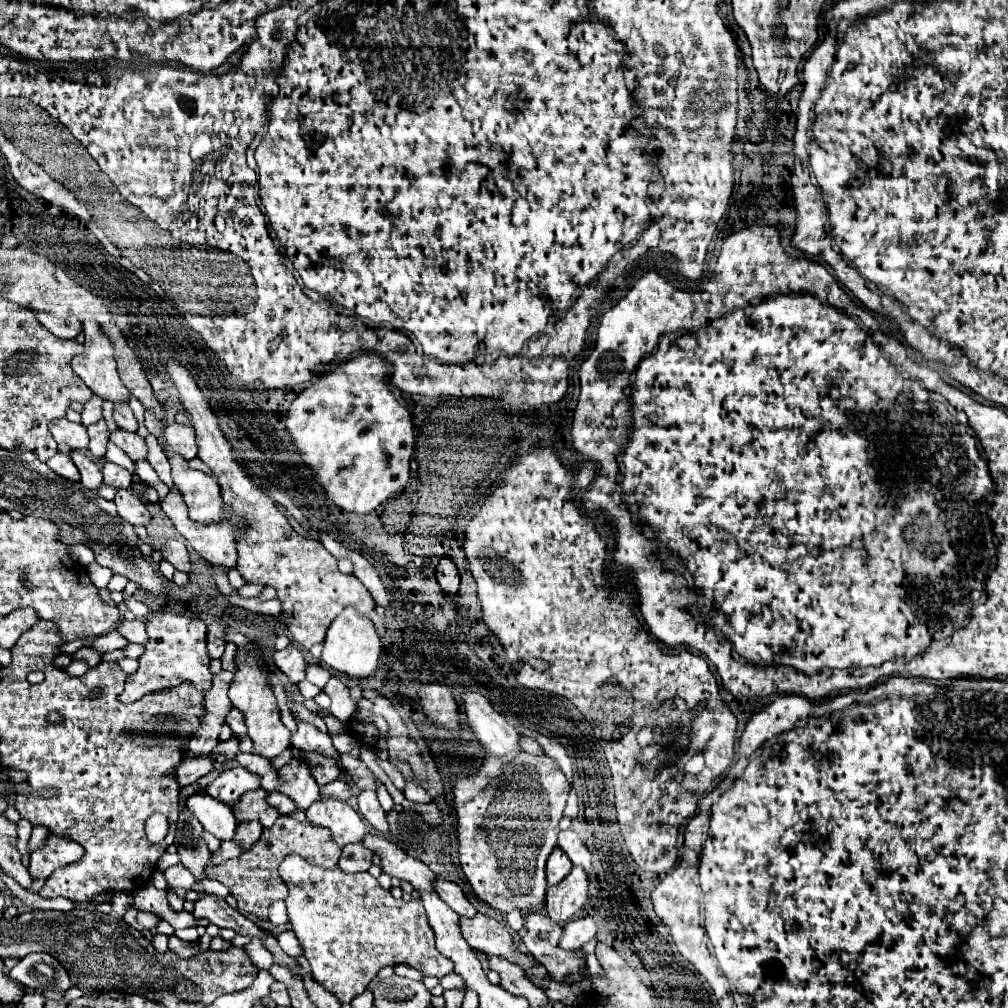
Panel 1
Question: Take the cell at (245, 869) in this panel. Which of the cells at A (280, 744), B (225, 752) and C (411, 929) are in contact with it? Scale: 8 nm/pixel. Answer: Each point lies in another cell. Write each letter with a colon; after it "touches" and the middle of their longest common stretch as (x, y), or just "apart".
A: apart
B: apart
C: touches (303, 859)

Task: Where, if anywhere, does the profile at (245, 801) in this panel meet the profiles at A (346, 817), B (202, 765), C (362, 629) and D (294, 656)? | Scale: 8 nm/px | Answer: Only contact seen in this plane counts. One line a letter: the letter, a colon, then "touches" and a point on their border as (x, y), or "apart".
A: apart
B: apart
C: apart
D: apart

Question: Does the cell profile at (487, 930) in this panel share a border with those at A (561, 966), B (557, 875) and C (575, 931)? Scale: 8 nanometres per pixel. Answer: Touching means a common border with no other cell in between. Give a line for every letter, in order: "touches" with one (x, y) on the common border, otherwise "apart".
A: touches (534, 959)
B: apart
C: apart

